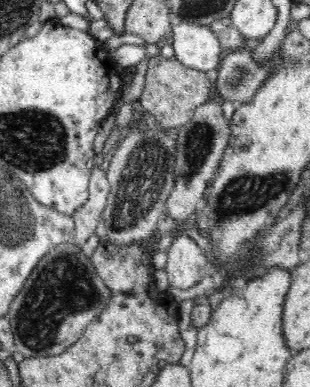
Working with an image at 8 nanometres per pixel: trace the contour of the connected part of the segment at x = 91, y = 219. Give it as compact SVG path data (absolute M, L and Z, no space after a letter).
M95 157L93 162L95 164L88 180L87 200L71 215L75 223L72 240L78 246L82 246L95 234L111 190L108 178L96 164Z

